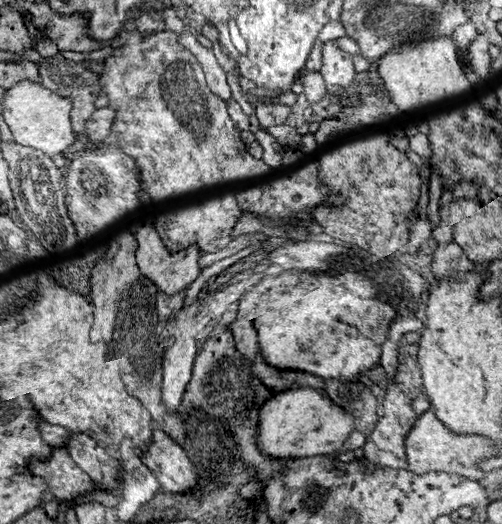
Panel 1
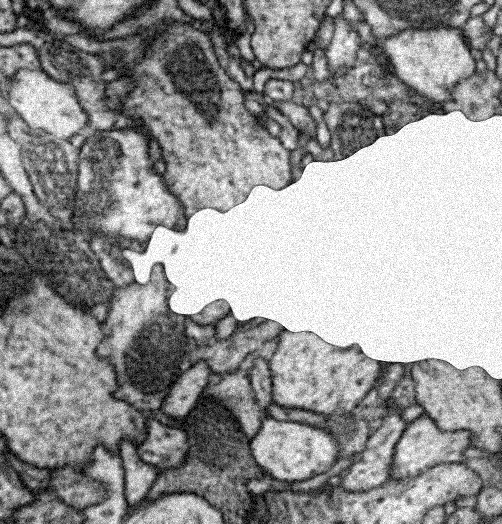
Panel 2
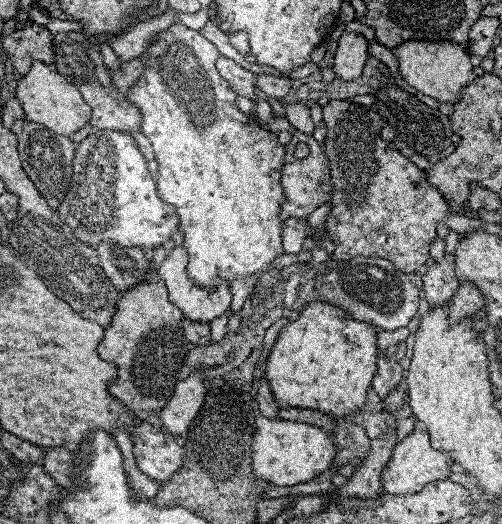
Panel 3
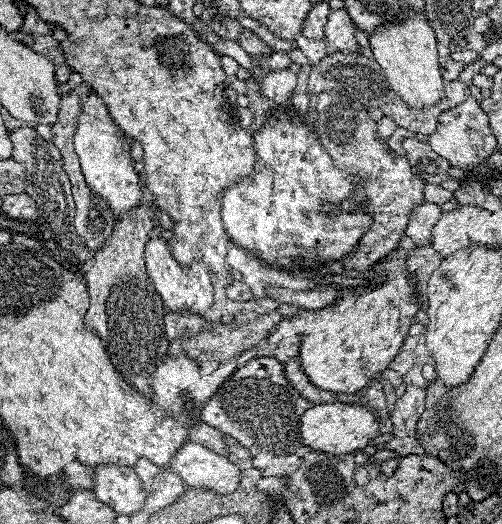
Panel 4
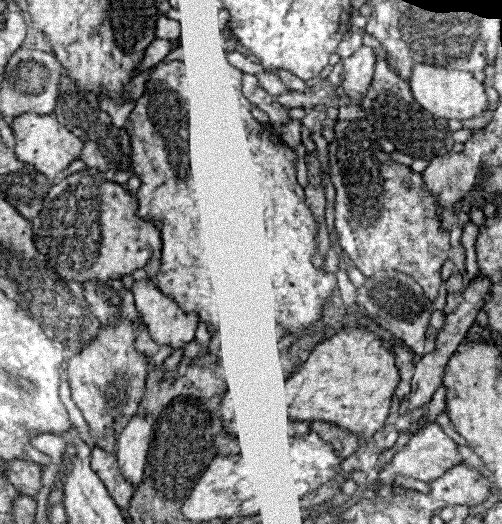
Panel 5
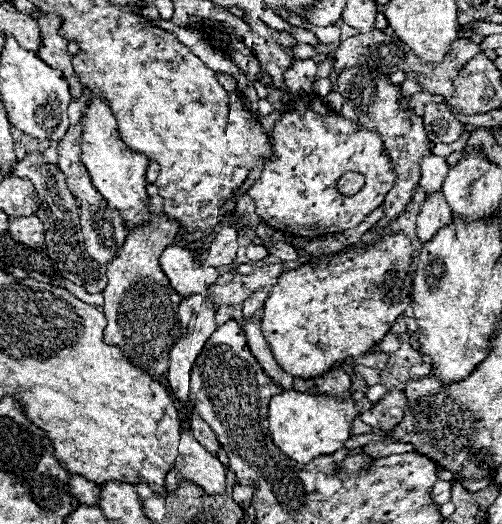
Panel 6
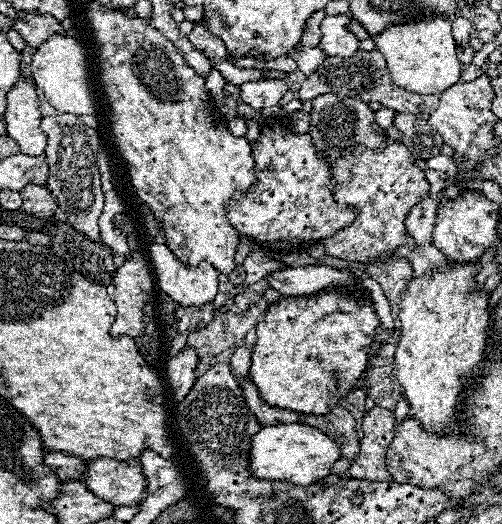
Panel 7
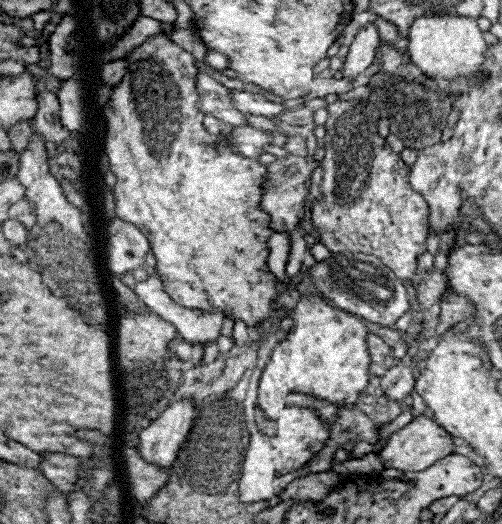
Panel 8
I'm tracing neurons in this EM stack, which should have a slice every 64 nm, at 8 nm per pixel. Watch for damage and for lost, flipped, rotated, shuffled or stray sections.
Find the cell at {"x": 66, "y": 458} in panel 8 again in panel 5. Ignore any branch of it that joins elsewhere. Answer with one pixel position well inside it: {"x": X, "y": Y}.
{"x": 27, "y": 477}

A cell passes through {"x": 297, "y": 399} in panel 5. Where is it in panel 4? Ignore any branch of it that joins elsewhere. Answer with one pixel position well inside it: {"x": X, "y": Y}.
{"x": 355, "y": 337}

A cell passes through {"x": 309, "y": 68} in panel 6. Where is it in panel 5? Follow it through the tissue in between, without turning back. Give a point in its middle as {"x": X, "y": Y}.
{"x": 271, "y": 83}

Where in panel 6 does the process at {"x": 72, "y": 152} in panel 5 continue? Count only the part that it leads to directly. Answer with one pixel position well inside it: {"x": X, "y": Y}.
{"x": 37, "y": 97}

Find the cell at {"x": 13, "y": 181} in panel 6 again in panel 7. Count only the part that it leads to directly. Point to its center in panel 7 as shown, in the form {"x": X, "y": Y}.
{"x": 17, "y": 172}

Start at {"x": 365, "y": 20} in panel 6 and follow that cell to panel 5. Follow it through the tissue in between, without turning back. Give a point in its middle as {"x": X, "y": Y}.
{"x": 360, "y": 70}

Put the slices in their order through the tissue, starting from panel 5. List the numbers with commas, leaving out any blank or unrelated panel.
5, 8, 3, 2, 1, 7, 4, 6

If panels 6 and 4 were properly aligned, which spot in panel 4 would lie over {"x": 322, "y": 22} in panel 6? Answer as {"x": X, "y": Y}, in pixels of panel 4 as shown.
{"x": 305, "y": 31}

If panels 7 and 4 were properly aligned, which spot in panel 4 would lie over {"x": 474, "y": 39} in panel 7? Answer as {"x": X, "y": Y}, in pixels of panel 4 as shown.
{"x": 459, "y": 60}

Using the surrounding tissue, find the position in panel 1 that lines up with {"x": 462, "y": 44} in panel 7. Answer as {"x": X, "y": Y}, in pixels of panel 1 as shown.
{"x": 464, "y": 57}

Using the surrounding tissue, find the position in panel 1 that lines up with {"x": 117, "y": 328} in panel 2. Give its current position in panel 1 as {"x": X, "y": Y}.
{"x": 105, "y": 316}

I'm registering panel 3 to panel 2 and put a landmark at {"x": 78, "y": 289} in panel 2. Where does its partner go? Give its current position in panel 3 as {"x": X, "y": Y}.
{"x": 78, "y": 286}

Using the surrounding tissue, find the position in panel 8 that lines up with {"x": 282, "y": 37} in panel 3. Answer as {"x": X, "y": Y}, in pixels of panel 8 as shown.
{"x": 285, "y": 64}

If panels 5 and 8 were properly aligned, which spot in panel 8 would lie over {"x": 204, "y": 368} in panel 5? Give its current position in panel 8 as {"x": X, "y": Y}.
{"x": 237, "y": 365}

